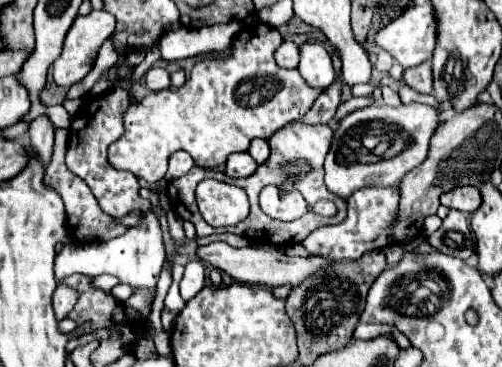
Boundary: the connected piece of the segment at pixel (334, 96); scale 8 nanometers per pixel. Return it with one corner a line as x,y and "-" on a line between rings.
334,53
331,58
334,63
334,71
336,71
336,81
320,93
320,97
316,99
312,109
302,119
304,123
312,123
312,125
314,123
328,123
334,117
334,113
342,101
342,83
338,79
340,77
340,57

